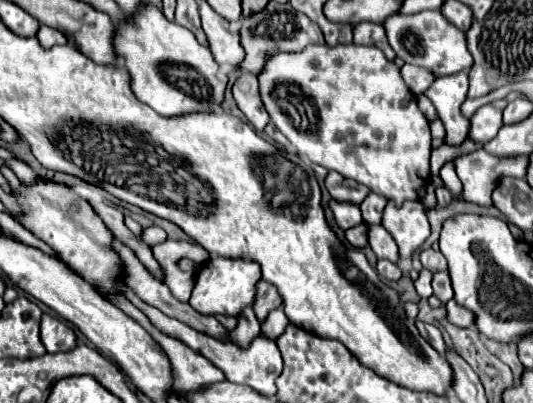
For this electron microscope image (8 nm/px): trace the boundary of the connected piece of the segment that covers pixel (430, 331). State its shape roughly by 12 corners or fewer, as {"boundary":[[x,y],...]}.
{"boundary":[[416,321],[420,335],[440,353],[448,347],[438,327]]}

